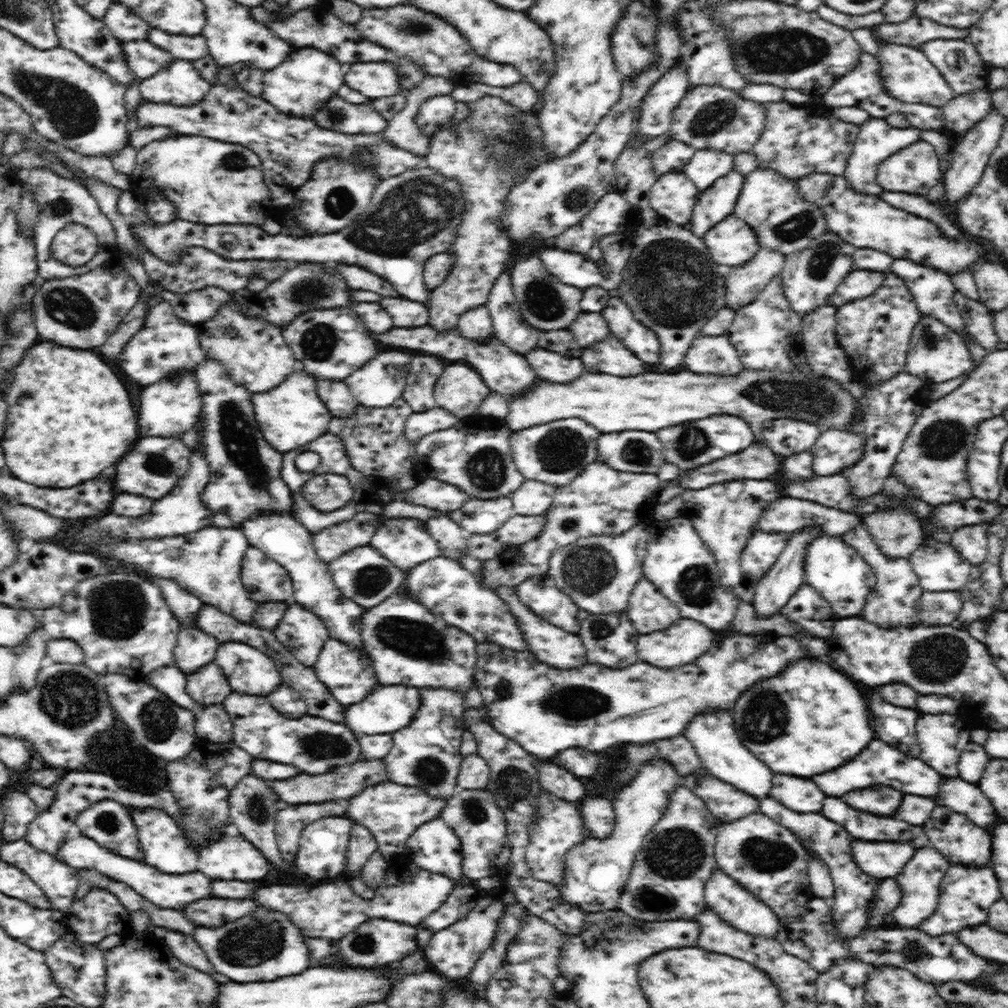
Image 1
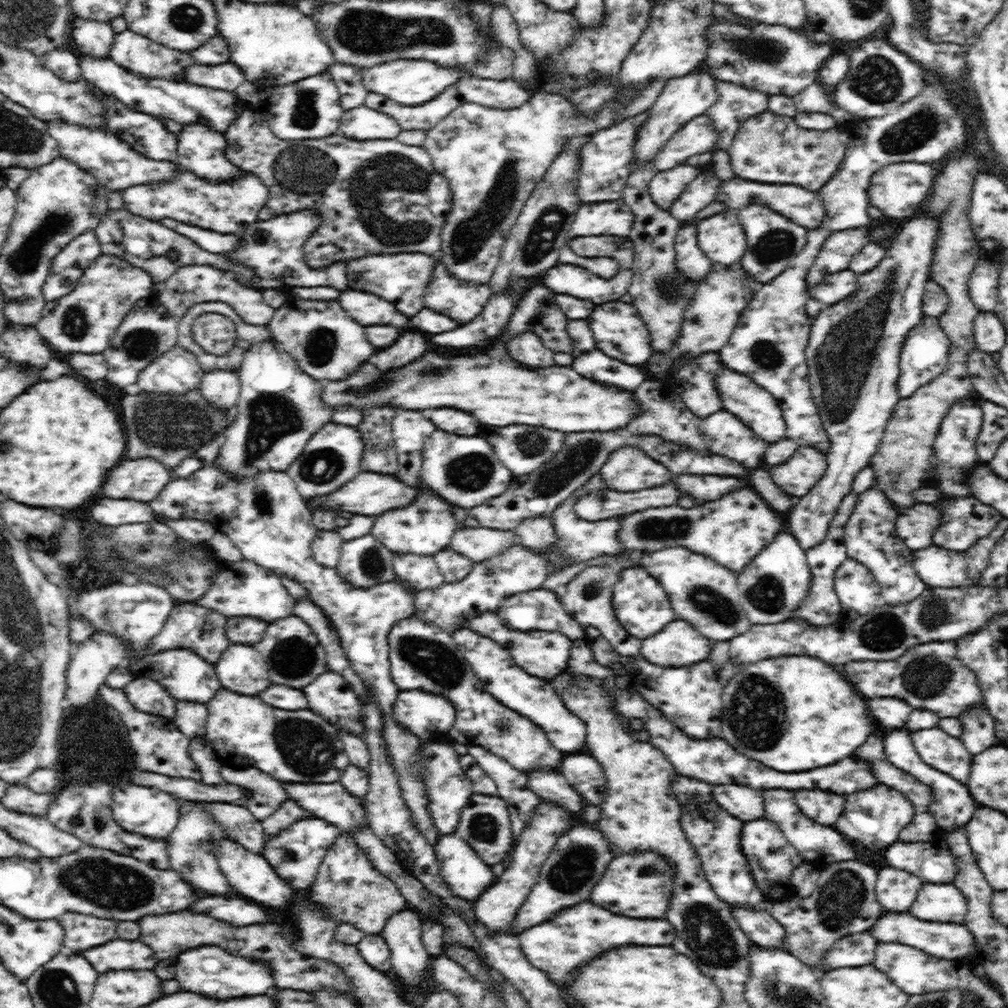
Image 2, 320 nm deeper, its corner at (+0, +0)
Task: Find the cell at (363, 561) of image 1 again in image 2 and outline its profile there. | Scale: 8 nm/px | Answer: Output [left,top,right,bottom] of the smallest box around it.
[335,534,398,587]

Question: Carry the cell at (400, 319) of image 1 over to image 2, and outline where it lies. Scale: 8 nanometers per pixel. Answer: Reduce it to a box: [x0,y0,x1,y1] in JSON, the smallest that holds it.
[336,288,408,326]

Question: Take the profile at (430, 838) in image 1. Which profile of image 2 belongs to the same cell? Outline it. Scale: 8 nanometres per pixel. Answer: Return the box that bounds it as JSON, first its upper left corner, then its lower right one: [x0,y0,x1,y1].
[433,833,496,902]

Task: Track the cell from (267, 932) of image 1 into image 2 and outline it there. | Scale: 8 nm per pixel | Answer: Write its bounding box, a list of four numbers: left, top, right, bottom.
[175,946,275,996]

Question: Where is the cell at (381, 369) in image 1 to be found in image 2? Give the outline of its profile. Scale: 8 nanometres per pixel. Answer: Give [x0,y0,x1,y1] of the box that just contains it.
[370,332,428,370]

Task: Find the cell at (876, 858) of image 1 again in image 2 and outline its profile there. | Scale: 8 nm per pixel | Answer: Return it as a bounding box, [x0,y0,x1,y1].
[764,790,856,865]

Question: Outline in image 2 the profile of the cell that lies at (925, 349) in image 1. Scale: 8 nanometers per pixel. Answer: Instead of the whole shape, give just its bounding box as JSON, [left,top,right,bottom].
[897,317,951,398]

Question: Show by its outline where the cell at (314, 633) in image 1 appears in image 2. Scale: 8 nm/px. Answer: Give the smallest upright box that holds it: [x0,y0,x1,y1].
[254,616,327,689]

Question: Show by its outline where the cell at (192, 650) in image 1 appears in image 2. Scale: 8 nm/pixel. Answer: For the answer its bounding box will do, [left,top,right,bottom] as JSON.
[125,648,222,704]

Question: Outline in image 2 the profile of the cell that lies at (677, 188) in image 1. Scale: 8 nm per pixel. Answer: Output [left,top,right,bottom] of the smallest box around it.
[648,163,700,210]

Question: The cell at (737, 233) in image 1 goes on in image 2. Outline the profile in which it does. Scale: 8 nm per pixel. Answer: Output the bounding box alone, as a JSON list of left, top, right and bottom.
[698,212,747,266]

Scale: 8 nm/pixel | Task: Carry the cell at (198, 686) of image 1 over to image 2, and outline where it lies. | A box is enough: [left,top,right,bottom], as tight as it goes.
[172,700,207,739]

